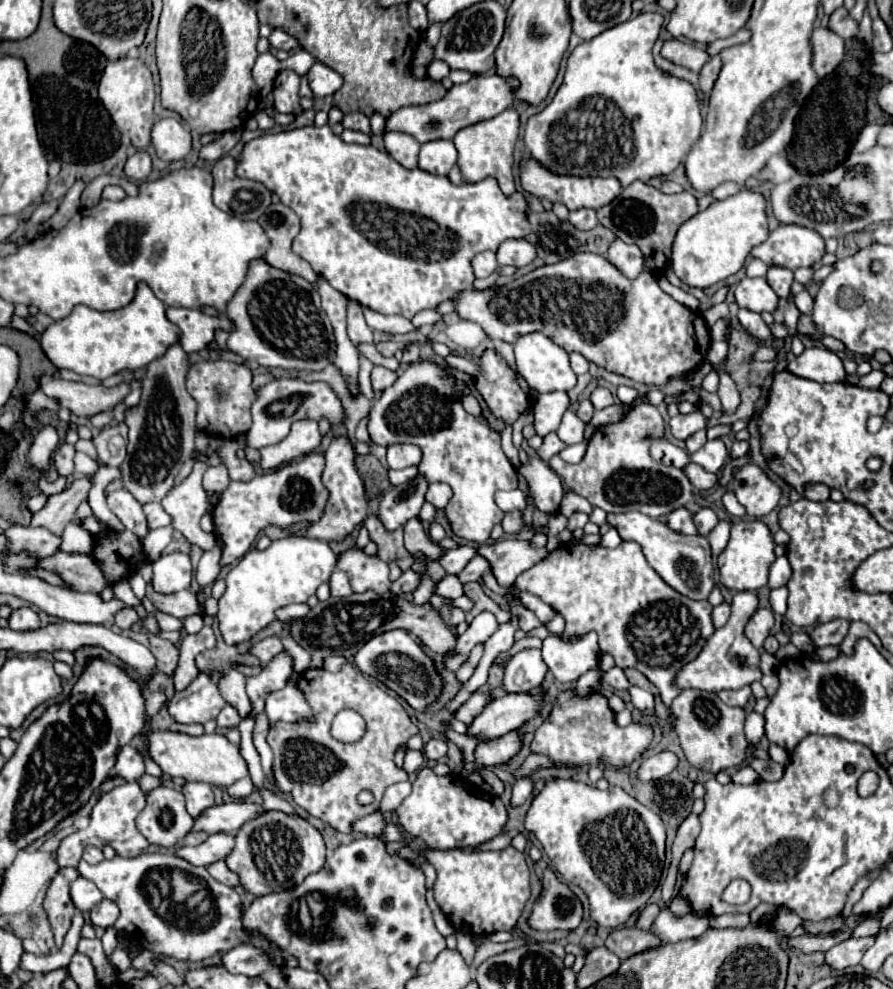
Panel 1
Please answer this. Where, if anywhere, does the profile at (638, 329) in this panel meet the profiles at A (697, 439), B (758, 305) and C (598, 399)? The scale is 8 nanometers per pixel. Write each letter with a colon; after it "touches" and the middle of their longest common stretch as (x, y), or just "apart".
A: apart
B: apart
C: apart

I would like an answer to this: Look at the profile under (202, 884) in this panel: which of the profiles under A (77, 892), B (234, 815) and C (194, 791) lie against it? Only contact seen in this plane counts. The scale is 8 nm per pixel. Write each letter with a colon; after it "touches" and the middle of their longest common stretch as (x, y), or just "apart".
A: touches (95, 884)
B: apart
C: apart

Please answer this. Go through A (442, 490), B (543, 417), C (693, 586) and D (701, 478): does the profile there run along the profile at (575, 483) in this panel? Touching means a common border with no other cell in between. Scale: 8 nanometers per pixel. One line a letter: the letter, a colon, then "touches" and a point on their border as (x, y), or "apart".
A: apart
B: apart
C: touches (637, 511)
D: touches (688, 480)

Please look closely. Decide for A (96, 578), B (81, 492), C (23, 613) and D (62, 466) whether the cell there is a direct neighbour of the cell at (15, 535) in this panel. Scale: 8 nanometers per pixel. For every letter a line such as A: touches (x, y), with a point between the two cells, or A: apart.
A: touches (48, 555)
B: touches (46, 530)
C: apart
D: apart

